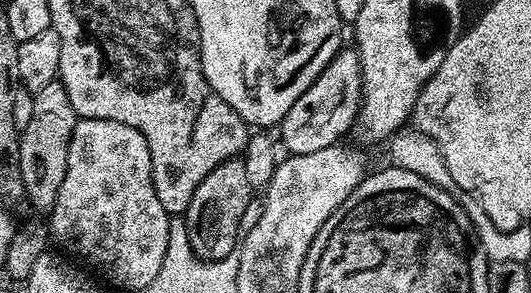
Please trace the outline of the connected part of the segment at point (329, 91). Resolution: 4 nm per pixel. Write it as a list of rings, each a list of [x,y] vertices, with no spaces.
[[[343,49],[328,61],[328,65],[300,93],[296,105],[288,109],[282,118],[282,143],[290,155],[316,153],[316,149],[328,149],[335,146],[355,126],[358,117],[358,106],[362,103],[362,70],[358,60],[358,52],[354,49]]]

